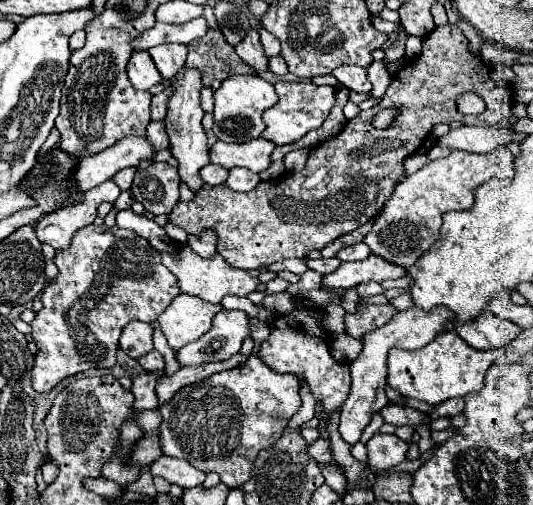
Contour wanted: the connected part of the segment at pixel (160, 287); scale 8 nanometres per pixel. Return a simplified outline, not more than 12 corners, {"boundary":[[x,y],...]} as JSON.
{"boundary":[[89,224],[41,294],[31,386],[113,368],[177,278],[133,230]]}

